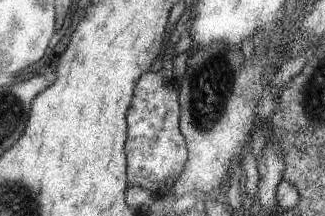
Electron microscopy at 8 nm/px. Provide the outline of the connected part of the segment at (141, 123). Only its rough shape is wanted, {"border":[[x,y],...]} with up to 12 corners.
{"border":[[141,74],[126,114],[127,183],[169,193],[188,158],[179,96]]}

